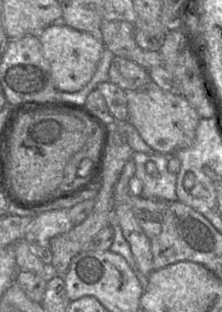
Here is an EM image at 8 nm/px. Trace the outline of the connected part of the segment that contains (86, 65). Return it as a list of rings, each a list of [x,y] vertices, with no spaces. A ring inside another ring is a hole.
[[[55,22],[38,34],[44,57],[48,61],[57,90],[73,93],[81,90],[93,77],[105,48],[99,36]]]

